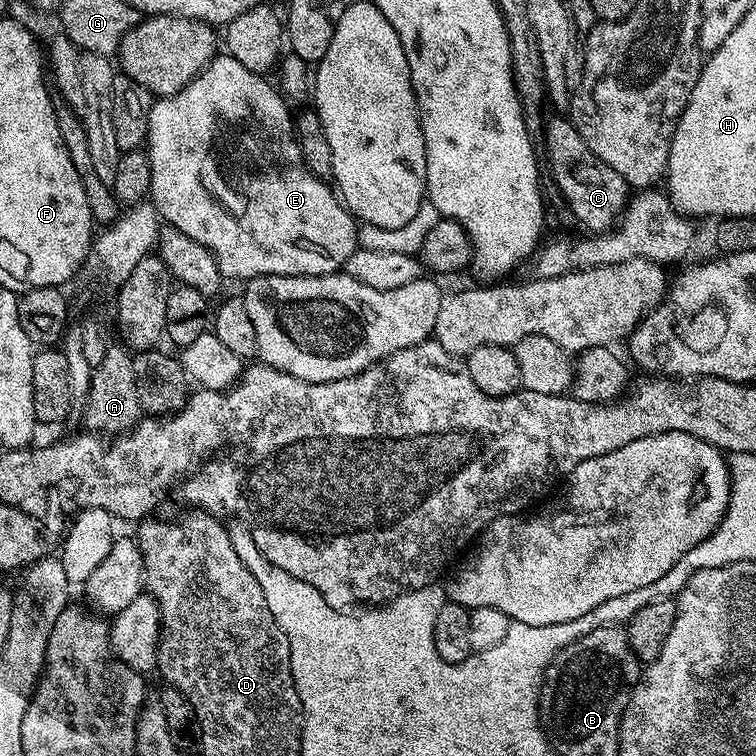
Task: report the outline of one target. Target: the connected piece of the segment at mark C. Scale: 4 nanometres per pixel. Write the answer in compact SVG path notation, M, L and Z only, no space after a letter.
M556 114L556 117L549 119L547 123L544 125L544 146L543 151L545 153L548 152L548 164L552 167L552 172L550 172L551 179L555 180L556 185L558 186L558 190L561 194L564 195L564 202L565 205L571 210L573 221L578 225L581 224L581 229L587 230L589 233L592 234L603 234L613 228L616 227L618 221L623 217L625 208L628 207L628 202L630 199L630 185L626 183L626 181L622 178L622 174L618 174L618 170L614 170L610 166L606 166L606 162L602 162L602 158L598 158L593 154L590 150L590 146L586 146L586 138L582 138L582 134L578 134L578 130L573 126L571 119L565 118L564 120L562 117L563 115Z

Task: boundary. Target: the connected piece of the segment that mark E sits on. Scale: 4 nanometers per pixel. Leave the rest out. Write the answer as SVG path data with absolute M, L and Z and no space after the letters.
M217 54L185 88L178 90L178 94L159 97L150 110L146 151L150 158L151 203L167 223L182 230L182 234L194 238L194 242L202 242L202 246L214 254L221 277L228 279L229 276L232 280L247 282L253 276L331 276L339 273L350 254L357 250L358 221L344 207L344 201L339 195L304 165L300 142L294 131L294 116L291 111L288 113L288 108L289 101L281 95L273 81L271 84L261 73L246 70L246 66L242 66L242 62L233 56Z

